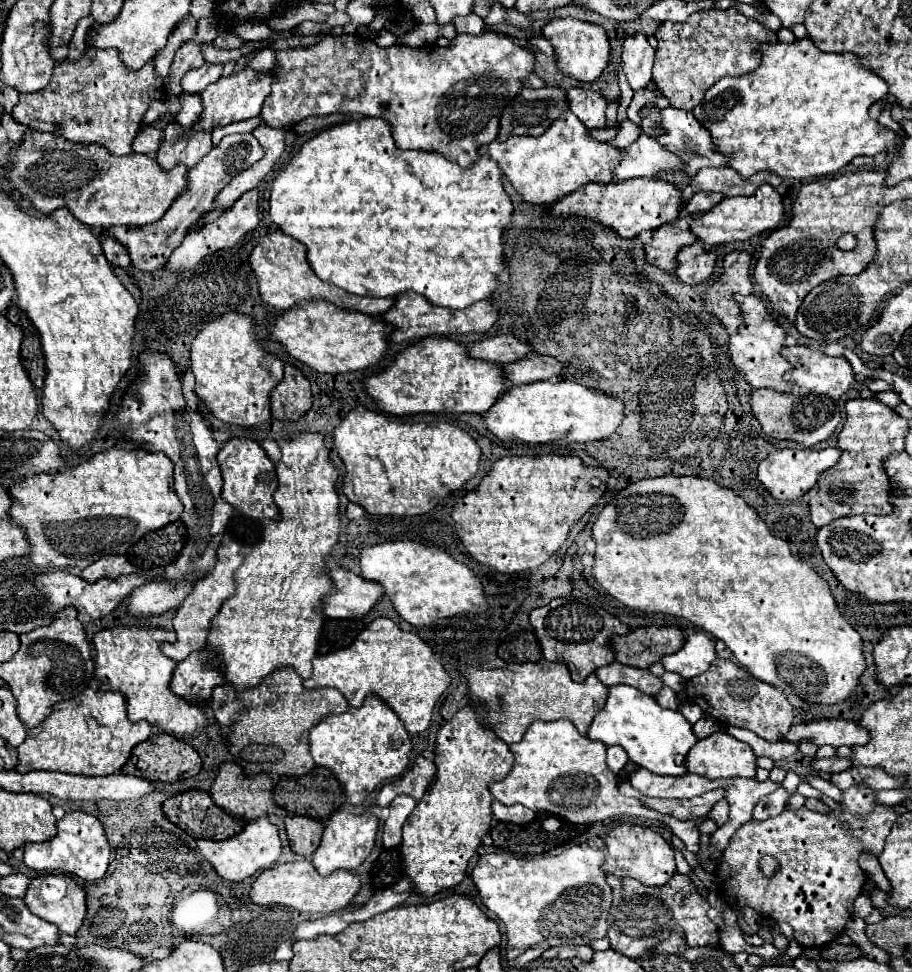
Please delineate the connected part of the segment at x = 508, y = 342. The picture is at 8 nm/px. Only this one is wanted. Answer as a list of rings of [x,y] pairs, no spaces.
[[[497,335],[491,339],[483,339],[479,343],[475,343],[469,353],[477,359],[485,359],[485,361],[495,361],[495,363],[513,363],[519,361],[523,357],[527,357],[529,353],[533,353],[533,345],[519,341],[515,335]]]

